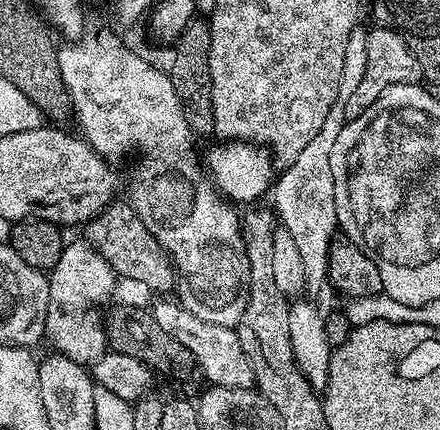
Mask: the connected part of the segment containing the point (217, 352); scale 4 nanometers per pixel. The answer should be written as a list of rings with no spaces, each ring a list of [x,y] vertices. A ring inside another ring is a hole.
[[[162,298],[158,305],[155,306],[154,312],[152,308],[152,319],[163,328],[168,334],[172,334],[172,338],[176,338],[176,342],[180,342],[180,346],[184,346],[184,350],[188,350],[188,354],[192,354],[197,371],[206,375],[206,384],[216,388],[254,388],[254,375],[252,374],[252,362],[248,362],[248,354],[244,354],[244,346],[240,346],[240,338],[234,328],[228,326],[216,326],[212,322],[204,322],[204,318],[196,318],[196,314],[192,314],[187,308],[183,308],[177,302],[171,302],[169,299]]]

